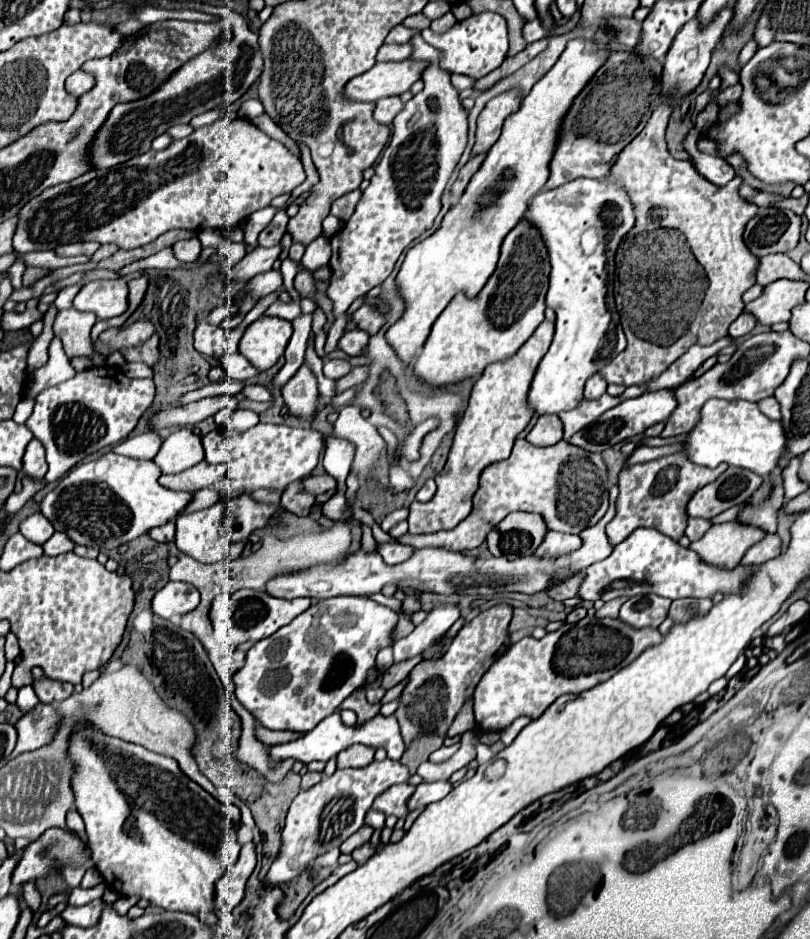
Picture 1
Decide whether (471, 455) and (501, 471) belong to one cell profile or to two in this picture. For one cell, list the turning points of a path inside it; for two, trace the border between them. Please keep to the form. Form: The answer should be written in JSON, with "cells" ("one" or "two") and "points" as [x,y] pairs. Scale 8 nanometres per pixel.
{"cells":"two","points":[[468,515],[473,506],[474,494],[478,491],[480,474],[485,470],[486,466],[509,458],[514,442],[519,437]]}

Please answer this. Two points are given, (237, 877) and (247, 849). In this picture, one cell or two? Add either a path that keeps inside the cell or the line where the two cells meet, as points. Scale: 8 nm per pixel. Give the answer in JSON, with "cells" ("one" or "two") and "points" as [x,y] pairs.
{"cells":"one","points":[[242,863]]}

